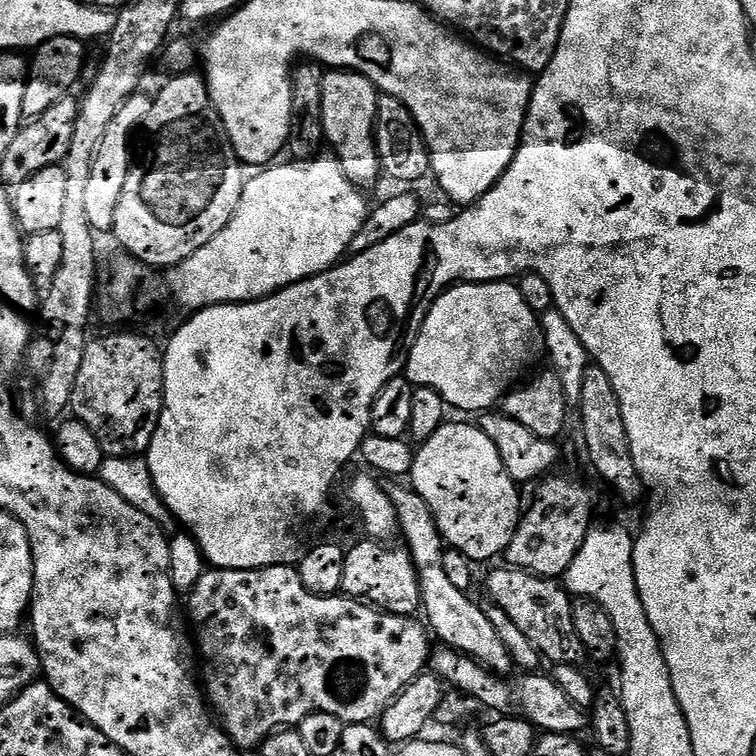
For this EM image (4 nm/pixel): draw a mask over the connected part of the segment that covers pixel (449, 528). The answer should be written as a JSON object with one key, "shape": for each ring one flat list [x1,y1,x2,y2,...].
{"shape":[[446,422,440,427,429,440,423,441,415,449,416,457,414,458,414,466,410,473,410,484,415,492,425,500,430,506,433,515,436,517,437,523,440,526,441,533,451,547,456,548,460,552,467,554,473,562,480,562,480,560,492,560,496,555,507,553,510,542,514,538,516,529,520,526,520,517,522,515,522,492,515,480,506,470,504,460,498,454,498,450,494,446,494,442,489,438,485,432,479,428,475,423,472,424,452,424,453,422]]}

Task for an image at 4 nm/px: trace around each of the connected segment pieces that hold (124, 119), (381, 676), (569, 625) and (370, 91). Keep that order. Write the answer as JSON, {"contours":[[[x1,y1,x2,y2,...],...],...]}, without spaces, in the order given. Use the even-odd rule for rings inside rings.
{"contours":[[[144,95,131,96,122,106,122,110,118,110,114,122,110,122,110,130,106,130,106,139,102,141,102,150,98,150,98,154,94,158,94,166,90,172,90,187,86,190,86,214,90,214,92,227,100,234,112,232,114,216,118,210,118,202,122,198,122,190,126,190,126,182,134,168,134,156,132,160,132,131,135,128,139,129,143,125,144,119,150,114,150,106,152,105,152,96]],[[275,564,269,568,251,568,250,570,218,568,205,571,204,577,194,585,187,600,192,624,196,627,194,640,198,645,199,659,202,661,202,688,206,693,207,703,214,709,219,723,231,737,232,743,241,750,259,749,264,740,273,732,300,725,312,712,334,714,339,720,344,721,345,725,372,724,379,721,381,714,390,706,390,702,394,702,417,678,425,675,430,664,430,647,428,648,430,632,423,623,420,625,416,621,415,615,399,616,393,612,385,612,359,598,343,594,319,596,306,590,299,571,287,564]],[[503,566,496,568,488,576,488,593,495,604,502,606,510,614,510,622,530,638,530,642,545,661,552,660,553,665,583,665,589,659,582,638,578,638,574,626,573,597,559,579,536,576,525,568]],[[328,70,322,82,322,122,327,147,339,160,342,170,357,186,381,179,382,169,376,153,376,107,380,101,376,85,360,72]]]}

